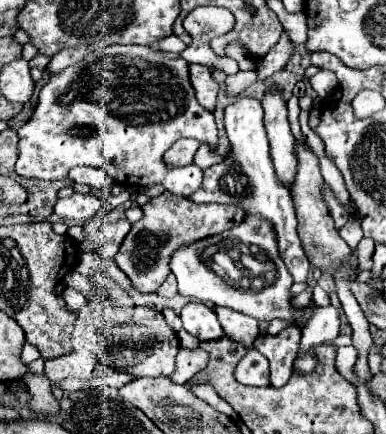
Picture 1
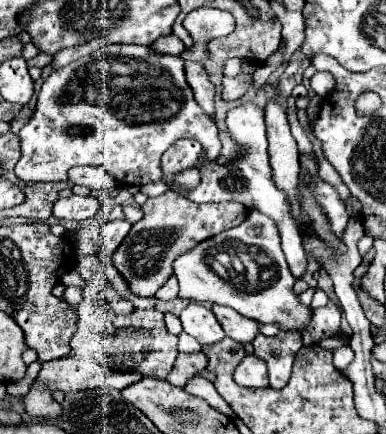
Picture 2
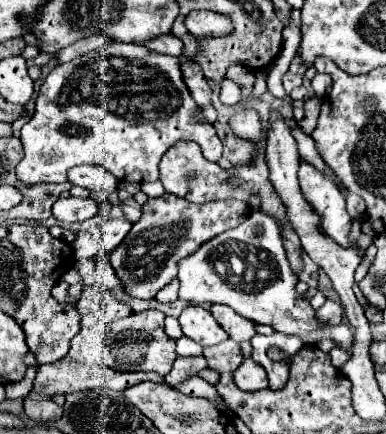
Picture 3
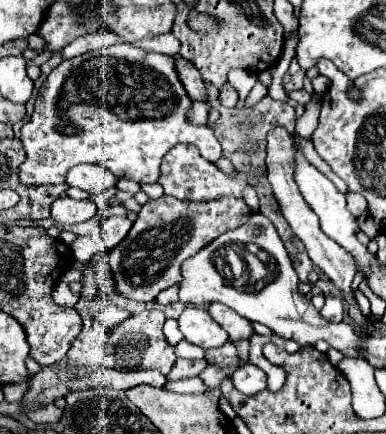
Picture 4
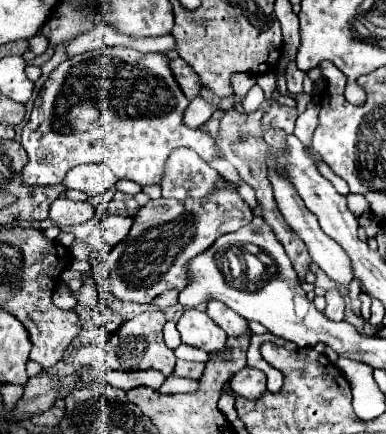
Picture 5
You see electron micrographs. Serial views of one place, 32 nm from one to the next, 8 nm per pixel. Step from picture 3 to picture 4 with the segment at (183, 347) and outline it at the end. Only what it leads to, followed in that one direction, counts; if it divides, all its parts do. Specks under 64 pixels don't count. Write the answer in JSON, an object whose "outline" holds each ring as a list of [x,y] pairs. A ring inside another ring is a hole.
{"outline":[[[180,340],[178,344],[176,344],[176,356],[178,358],[204,358],[204,350],[202,348],[198,348],[196,344],[192,344],[192,342],[188,342],[188,340]]]}

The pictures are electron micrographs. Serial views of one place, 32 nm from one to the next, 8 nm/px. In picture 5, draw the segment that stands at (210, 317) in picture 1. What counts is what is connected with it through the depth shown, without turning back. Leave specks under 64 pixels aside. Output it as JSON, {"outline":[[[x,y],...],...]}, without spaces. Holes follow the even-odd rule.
{"outline":[[[186,308],[178,320],[178,332],[182,334],[182,342],[196,346],[204,352],[220,350],[226,344],[226,332],[218,328],[210,316],[198,308]]]}

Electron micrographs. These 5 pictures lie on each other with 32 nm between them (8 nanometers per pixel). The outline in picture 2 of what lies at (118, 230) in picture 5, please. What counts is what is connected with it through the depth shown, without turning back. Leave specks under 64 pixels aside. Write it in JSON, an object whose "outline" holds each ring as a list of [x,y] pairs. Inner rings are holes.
{"outline":[[[114,220],[114,222],[104,222],[102,230],[100,230],[100,256],[112,256],[120,242],[126,238],[126,234],[130,232],[130,222],[128,220]]]}

